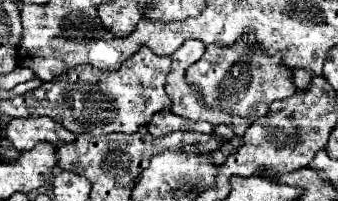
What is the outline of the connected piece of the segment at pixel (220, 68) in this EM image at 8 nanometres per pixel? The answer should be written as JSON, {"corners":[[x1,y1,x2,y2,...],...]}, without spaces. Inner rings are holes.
{"corners":[[252,33,250,37,240,37,236,45,208,45,204,57,186,71,186,79,202,89,208,107,248,117,252,121,266,115,272,101,296,93,292,69,282,61,282,57,278,57,278,53,274,57,266,57]]}

